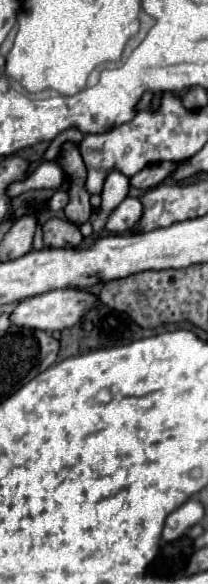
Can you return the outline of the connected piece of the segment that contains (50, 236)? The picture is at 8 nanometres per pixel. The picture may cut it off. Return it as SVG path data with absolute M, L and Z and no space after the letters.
M49 219L45 225L43 225L43 241L45 245L49 247L79 247L83 243L83 235L79 231L77 225L73 225L71 221L67 219Z

